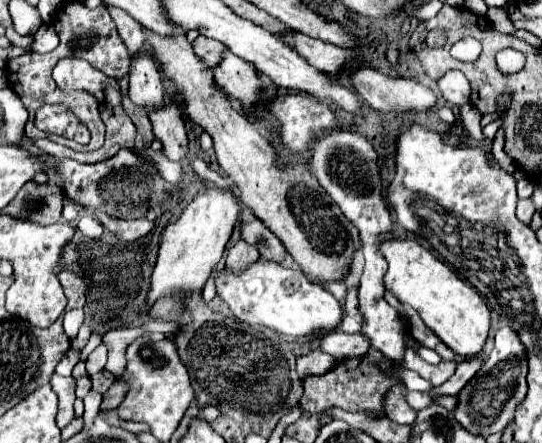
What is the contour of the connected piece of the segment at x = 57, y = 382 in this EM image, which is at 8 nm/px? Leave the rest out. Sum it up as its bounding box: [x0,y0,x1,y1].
[51,375,75,423]

